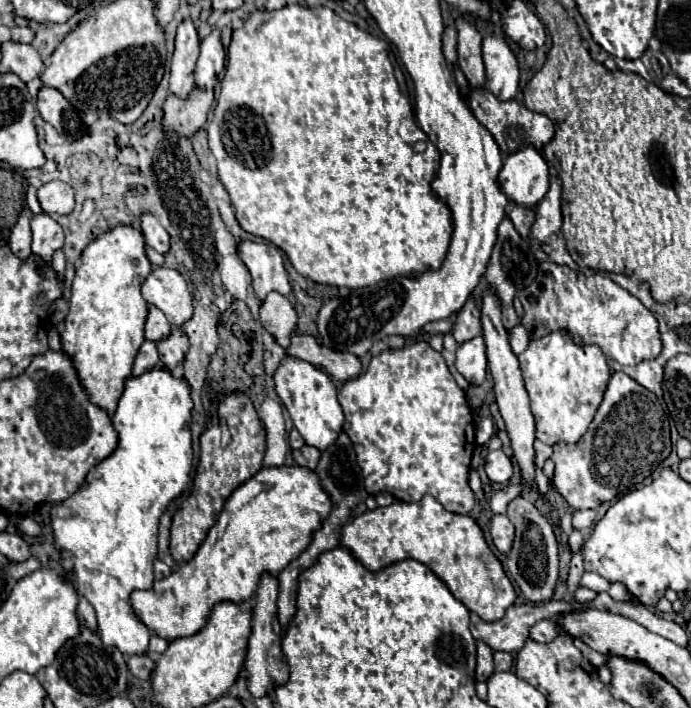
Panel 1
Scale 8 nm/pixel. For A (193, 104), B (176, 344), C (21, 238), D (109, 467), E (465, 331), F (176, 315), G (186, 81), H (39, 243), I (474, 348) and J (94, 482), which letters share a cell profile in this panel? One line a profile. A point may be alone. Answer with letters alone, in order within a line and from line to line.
A
B
C
D J
E
F
G
H
I

